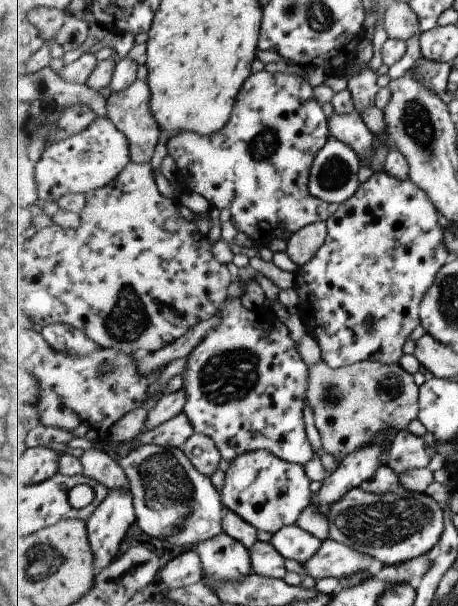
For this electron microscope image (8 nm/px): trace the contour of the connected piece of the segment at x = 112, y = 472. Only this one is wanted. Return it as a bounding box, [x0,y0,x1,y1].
[80,448,130,490]

